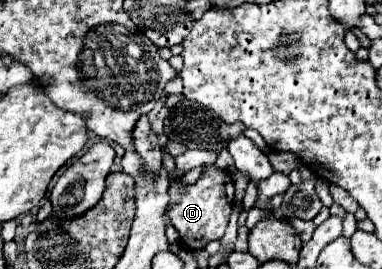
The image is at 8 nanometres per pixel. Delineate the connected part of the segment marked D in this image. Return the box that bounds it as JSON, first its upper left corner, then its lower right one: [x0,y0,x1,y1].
[164,155,234,251]

